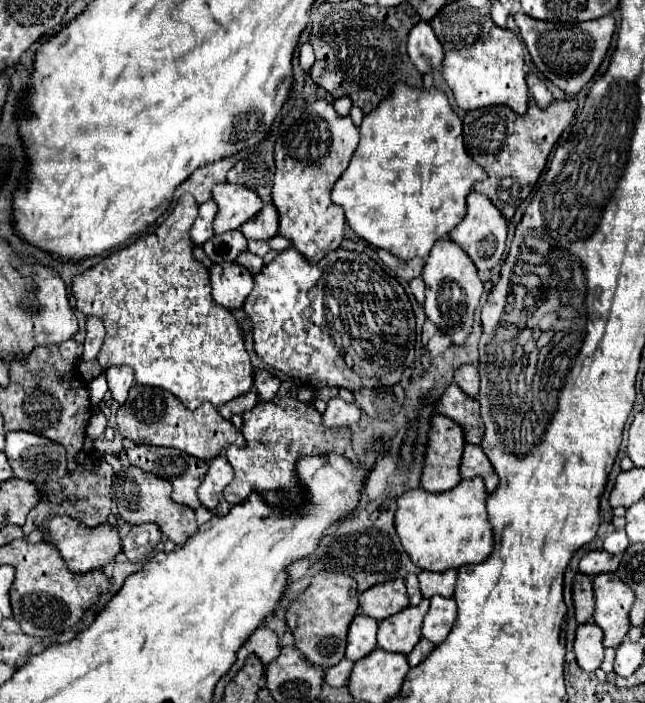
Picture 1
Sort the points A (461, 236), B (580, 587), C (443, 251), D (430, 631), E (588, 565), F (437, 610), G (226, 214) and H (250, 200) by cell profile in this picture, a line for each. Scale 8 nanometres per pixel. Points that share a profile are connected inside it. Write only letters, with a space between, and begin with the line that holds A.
A
B
C
D F
E
G H

